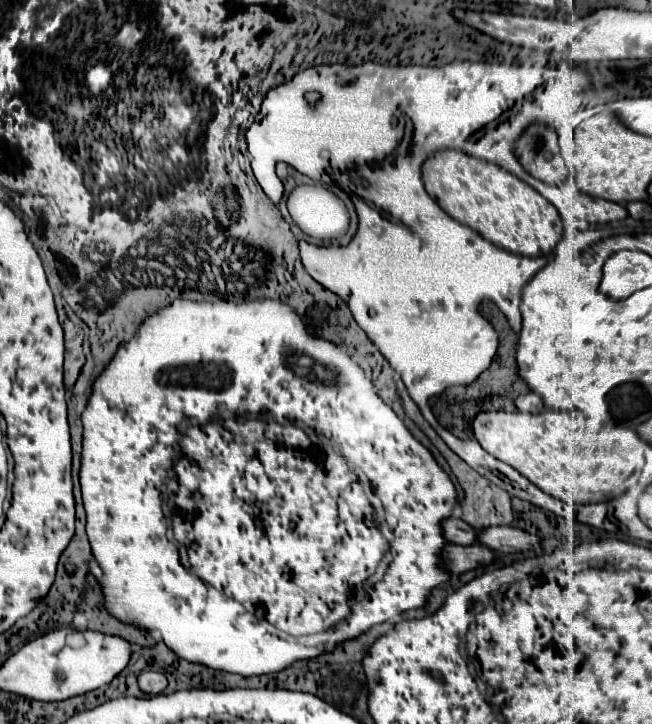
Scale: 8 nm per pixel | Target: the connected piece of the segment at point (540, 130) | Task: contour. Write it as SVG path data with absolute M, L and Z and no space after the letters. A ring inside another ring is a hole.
M532 124L526 128L516 144L516 158L526 172L544 184L554 186L568 176L568 168L558 146L558 134L544 124Z

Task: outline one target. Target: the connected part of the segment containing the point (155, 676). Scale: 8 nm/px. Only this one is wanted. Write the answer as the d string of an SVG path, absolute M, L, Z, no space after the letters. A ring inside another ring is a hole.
M142 672L138 676L138 686L146 694L160 694L166 688L166 676L160 672Z

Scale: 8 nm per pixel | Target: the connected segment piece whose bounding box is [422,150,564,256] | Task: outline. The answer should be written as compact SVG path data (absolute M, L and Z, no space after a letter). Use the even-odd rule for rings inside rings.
M438 150L422 166L426 192L458 222L480 232L492 244L522 256L546 256L564 234L560 214L532 186L486 160L458 150Z

